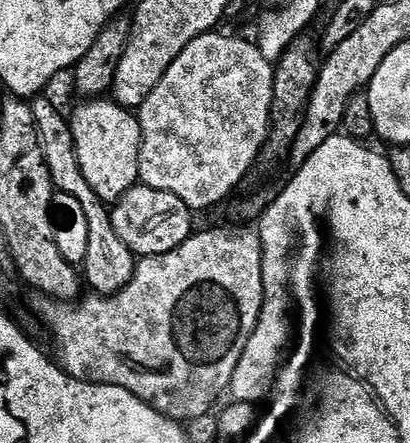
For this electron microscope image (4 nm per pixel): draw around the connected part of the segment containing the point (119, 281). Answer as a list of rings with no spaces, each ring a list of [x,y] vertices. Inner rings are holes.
[[[36,97],[31,100],[32,112],[36,129],[40,133],[40,144],[44,146],[46,165],[50,169],[52,185],[56,191],[70,193],[70,197],[78,197],[82,210],[86,212],[86,222],[90,229],[88,251],[86,261],[82,265],[82,279],[88,283],[95,294],[103,297],[105,295],[116,295],[123,287],[128,285],[136,272],[137,256],[132,250],[114,233],[112,224],[112,213],[109,204],[104,203],[94,189],[82,177],[82,169],[78,165],[78,153],[74,149],[74,133],[71,122],[63,115],[50,100],[45,97]]]

